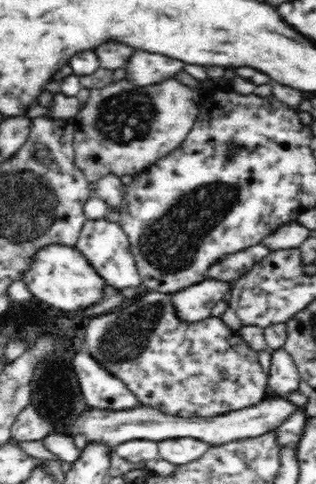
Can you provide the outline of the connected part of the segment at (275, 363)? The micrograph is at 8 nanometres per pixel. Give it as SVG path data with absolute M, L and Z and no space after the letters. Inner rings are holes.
M284 346L270 352L272 360L267 374L267 386L270 395L285 398L291 391L298 390L300 372L291 353Z

